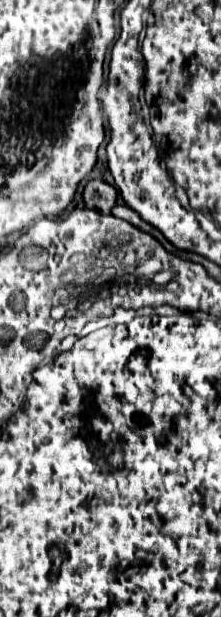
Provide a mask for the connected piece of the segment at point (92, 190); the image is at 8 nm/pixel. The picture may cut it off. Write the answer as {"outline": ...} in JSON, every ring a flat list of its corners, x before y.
{"outline":[[90,180,86,186,84,186,84,202,88,208,94,208,94,210,100,210,102,214,110,214,110,208,114,206,116,202,116,190,106,184,104,180]]}

